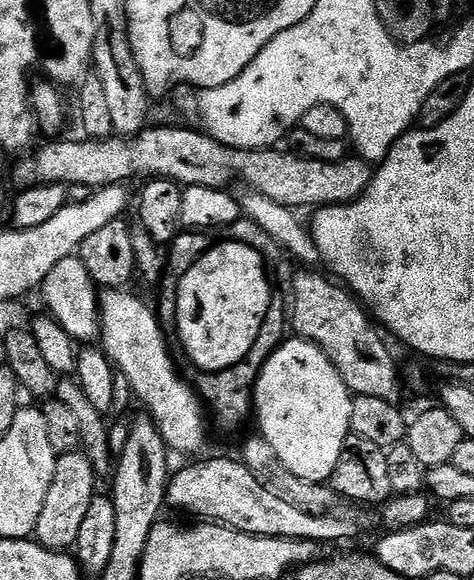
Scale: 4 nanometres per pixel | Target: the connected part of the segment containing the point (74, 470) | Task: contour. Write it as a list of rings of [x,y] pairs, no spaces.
[[[83,450],[61,454],[56,460],[54,481],[50,481],[50,493],[46,493],[46,505],[38,513],[35,540],[46,549],[68,553],[75,548],[82,521],[90,509],[90,501],[98,494],[98,476]]]

